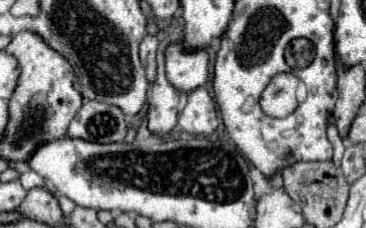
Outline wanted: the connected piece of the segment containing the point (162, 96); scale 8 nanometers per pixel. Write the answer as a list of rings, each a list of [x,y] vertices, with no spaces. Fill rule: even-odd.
[[[166,42],[158,48],[158,78],[152,86],[152,102],[148,110],[148,130],[158,138],[172,134],[176,128],[180,100],[180,92],[166,80],[164,74],[164,48]]]

